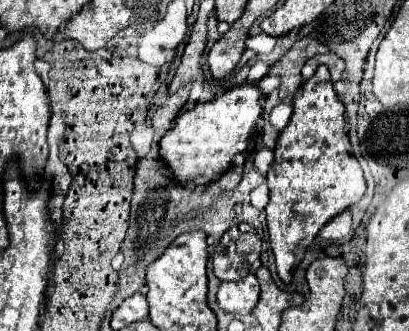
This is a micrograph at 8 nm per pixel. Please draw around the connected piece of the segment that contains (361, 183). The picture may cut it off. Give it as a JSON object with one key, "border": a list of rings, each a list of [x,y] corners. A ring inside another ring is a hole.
{"border":[[[326,65],[318,67],[318,71],[304,81],[300,95],[294,99],[294,113],[290,117],[290,123],[280,131],[280,137],[274,147],[274,165],[270,167],[266,179],[270,187],[270,201],[266,205],[266,225],[270,235],[270,245],[276,257],[276,271],[284,283],[292,281],[292,273],[302,261],[306,247],[314,241],[318,231],[334,219],[338,213],[346,211],[350,205],[358,203],[362,195],[366,193],[366,179],[362,173],[360,163],[350,151],[350,141],[344,131],[344,105],[340,103],[332,81],[330,71]]]}

